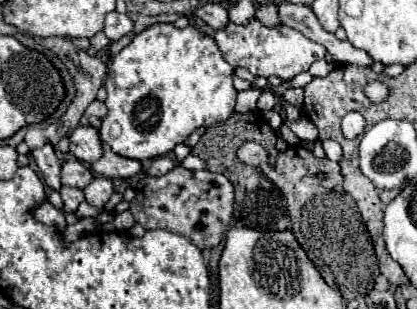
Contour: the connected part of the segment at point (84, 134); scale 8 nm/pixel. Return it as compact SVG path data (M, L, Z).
M78 127L70 135L70 153L82 163L94 163L102 157L100 133L94 127Z

